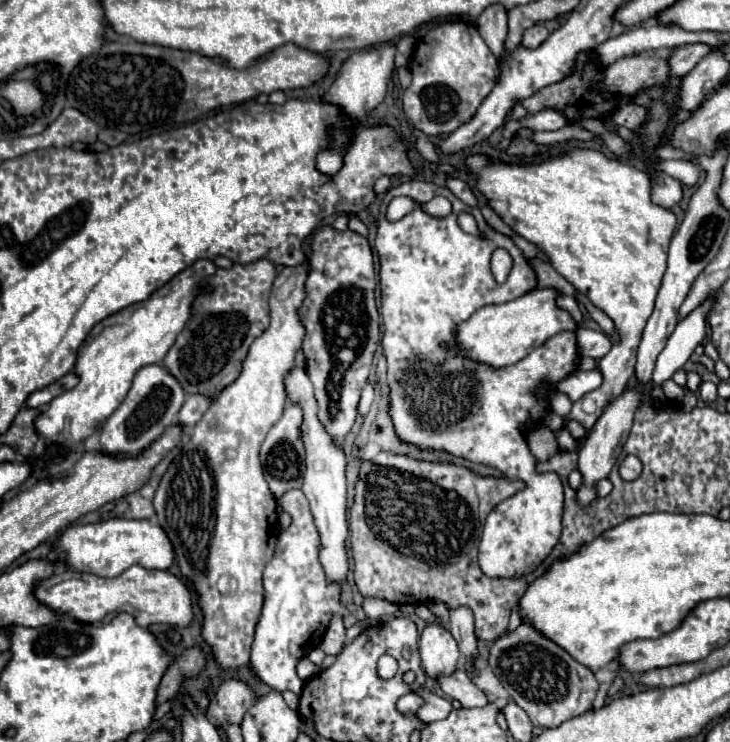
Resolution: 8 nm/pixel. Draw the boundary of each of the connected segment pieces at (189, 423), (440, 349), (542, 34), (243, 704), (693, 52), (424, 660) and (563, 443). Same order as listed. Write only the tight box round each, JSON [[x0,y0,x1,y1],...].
[[177,395,211,429],[375,181,579,481],[521,23,549,47],[207,679,257,725],[667,45,709,77],[419,625,459,679],[557,430,577,451]]

